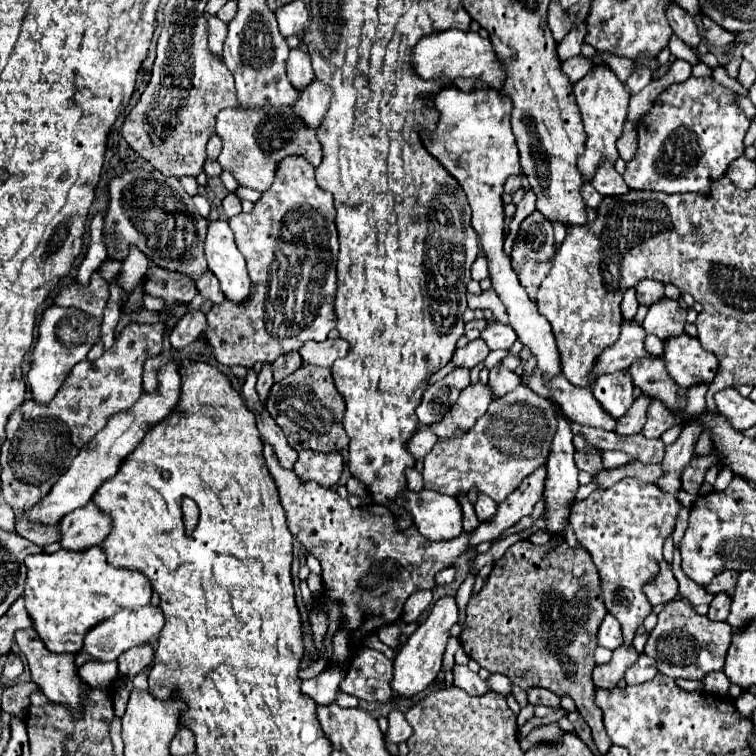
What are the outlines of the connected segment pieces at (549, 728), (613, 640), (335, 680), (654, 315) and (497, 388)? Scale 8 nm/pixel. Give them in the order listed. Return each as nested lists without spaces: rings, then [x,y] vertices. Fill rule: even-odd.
[[[546,724],[546,726],[540,726],[540,728],[532,730],[526,738],[522,738],[522,740],[520,740],[520,746],[522,746],[522,750],[526,752],[528,748],[532,748],[532,746],[534,746],[534,744],[538,744],[538,742],[558,744],[562,736],[564,736],[564,732],[560,730],[560,726],[558,726],[558,724]]]
[[[606,614],[604,622],[600,624],[600,630],[598,630],[598,646],[608,648],[608,650],[616,650],[622,642],[624,640],[622,640],[620,622],[612,614]]]
[[[340,662],[332,664],[324,672],[320,672],[318,676],[304,680],[302,682],[302,694],[306,694],[308,698],[312,698],[314,702],[318,702],[322,706],[334,702],[336,700],[336,690],[346,676],[342,672],[346,672],[346,668],[340,668]]]
[[[662,298],[660,302],[652,304],[642,322],[648,334],[654,334],[662,340],[682,334],[684,324],[686,324],[686,310],[678,302],[668,300],[668,298]]]
[[[496,364],[494,368],[490,368],[490,386],[494,388],[496,398],[504,396],[508,390],[514,390],[520,384],[520,376],[512,370],[508,370],[502,364]]]

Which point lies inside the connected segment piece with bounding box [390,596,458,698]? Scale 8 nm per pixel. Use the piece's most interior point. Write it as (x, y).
(418, 662)

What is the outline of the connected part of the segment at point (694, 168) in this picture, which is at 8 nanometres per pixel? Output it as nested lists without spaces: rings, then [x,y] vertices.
[[[688,78],[686,82],[668,86],[650,112],[638,122],[638,154],[626,164],[624,182],[632,190],[654,190],[664,194],[696,192],[708,194],[712,180],[722,178],[728,164],[744,154],[744,136],[750,120],[738,106],[738,96],[726,86],[718,84],[714,78]]]

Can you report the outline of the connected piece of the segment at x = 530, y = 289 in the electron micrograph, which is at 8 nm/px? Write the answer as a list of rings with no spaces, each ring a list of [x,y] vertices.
[[[548,230],[546,240],[538,246],[538,250],[532,250],[526,240],[516,240],[512,248],[512,268],[518,274],[520,284],[526,288],[530,298],[536,298],[536,290],[540,282],[546,278],[546,274],[552,268],[552,258],[554,258],[554,236]]]

